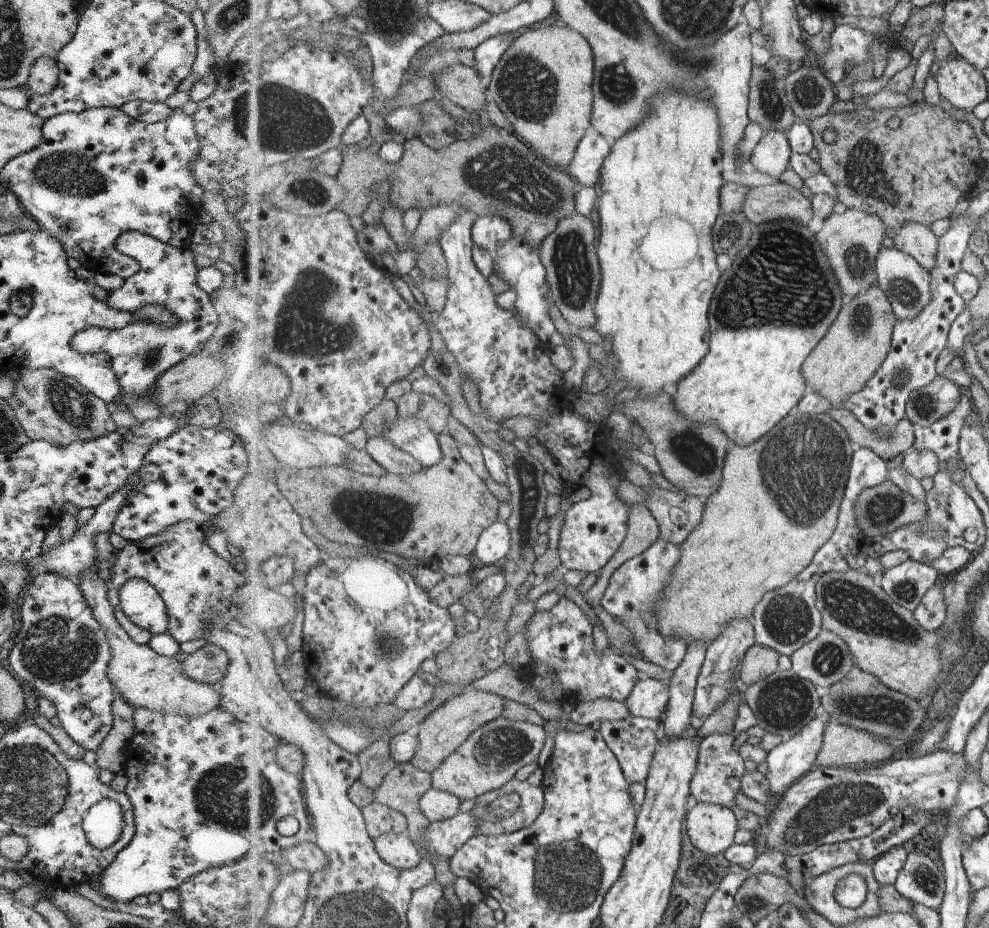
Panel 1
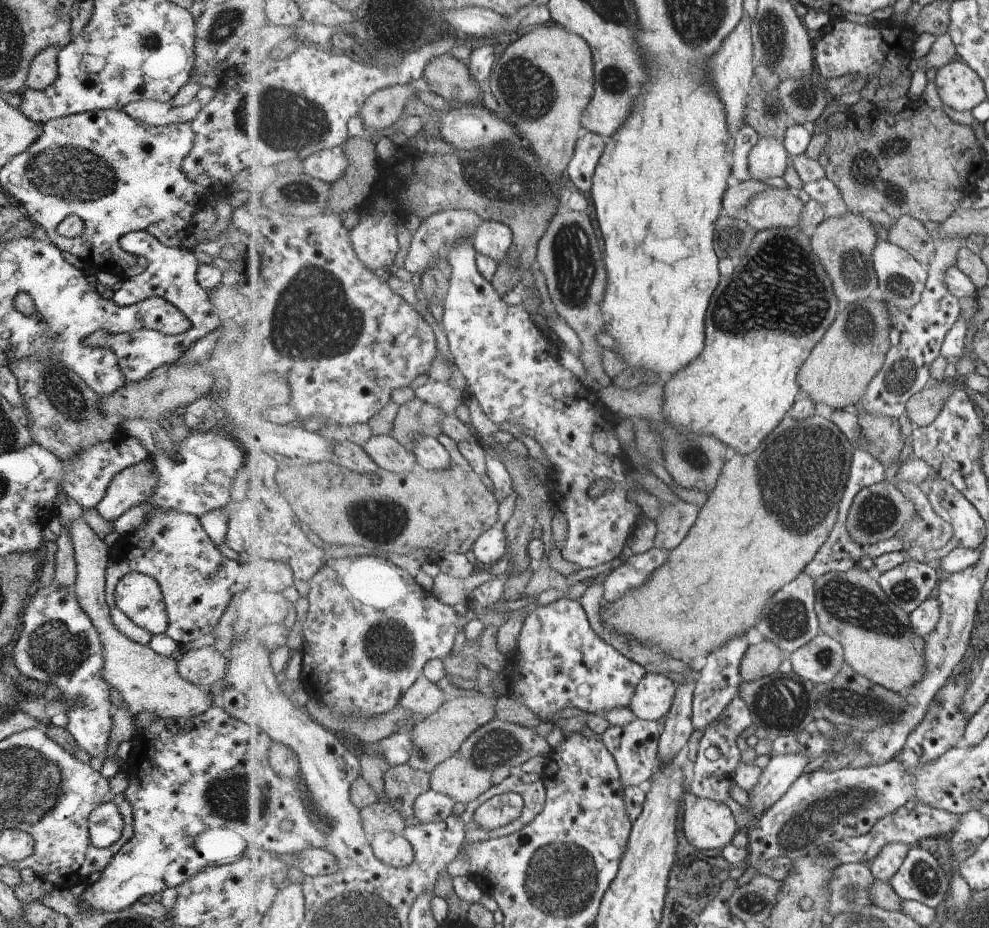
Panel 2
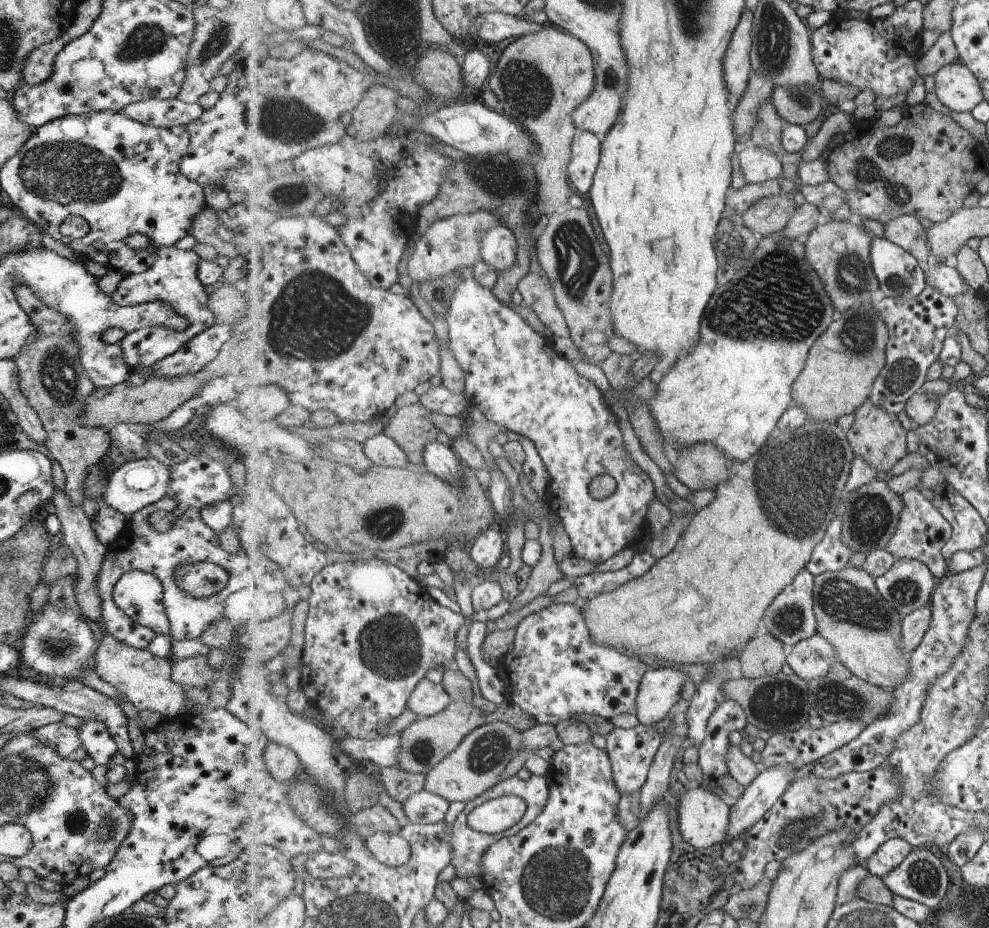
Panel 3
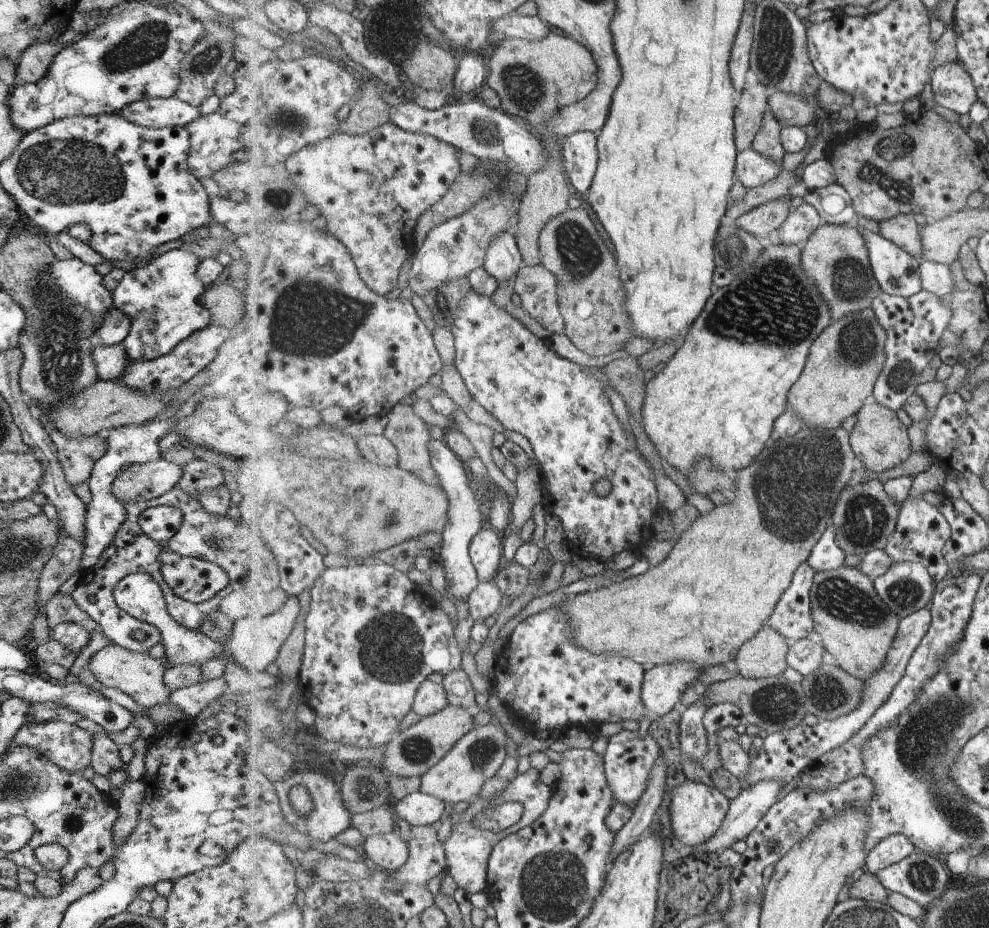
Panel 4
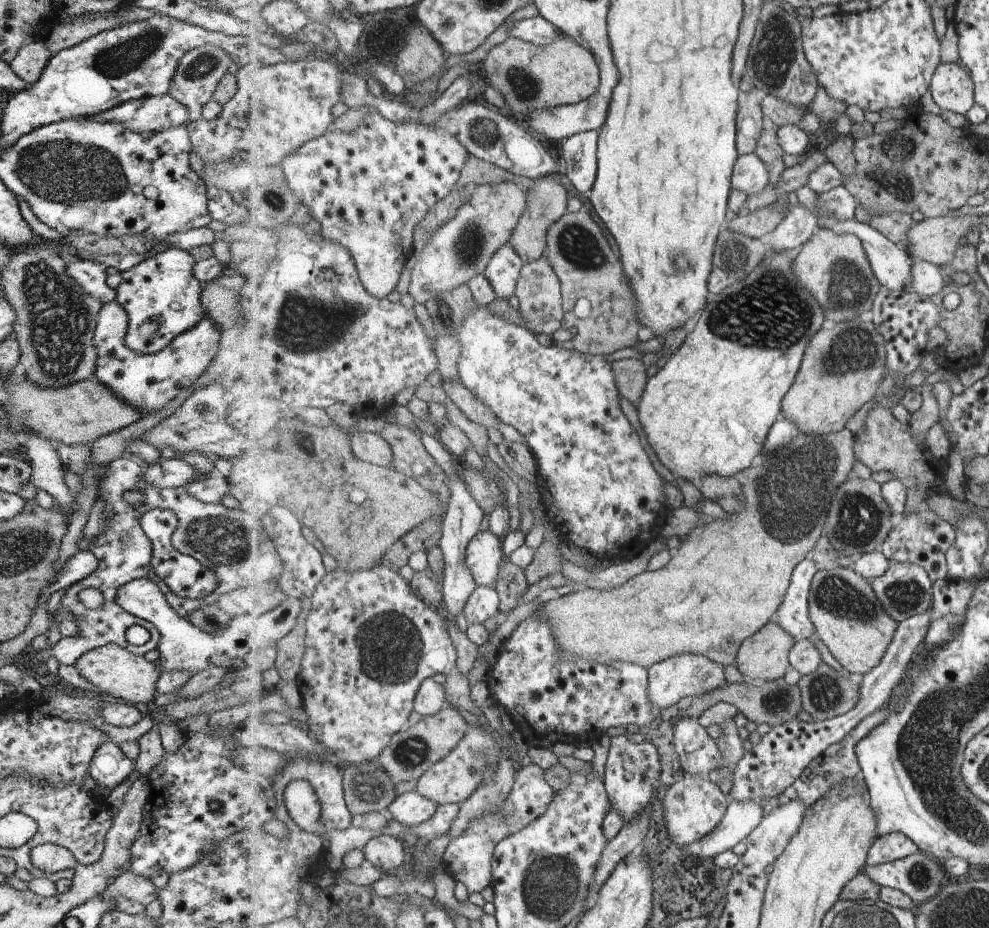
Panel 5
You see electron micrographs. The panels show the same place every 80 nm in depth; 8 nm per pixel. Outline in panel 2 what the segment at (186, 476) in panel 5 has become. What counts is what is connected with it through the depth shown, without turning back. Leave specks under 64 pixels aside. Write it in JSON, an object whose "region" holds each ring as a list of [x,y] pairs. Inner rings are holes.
{"region":[[[151,458],[143,459],[138,463],[126,466],[120,473],[117,473],[112,481],[107,485],[103,498],[96,504],[97,512],[109,522],[113,522],[118,516],[127,512],[131,507],[139,506],[144,503],[156,487],[158,474],[154,469]]]}

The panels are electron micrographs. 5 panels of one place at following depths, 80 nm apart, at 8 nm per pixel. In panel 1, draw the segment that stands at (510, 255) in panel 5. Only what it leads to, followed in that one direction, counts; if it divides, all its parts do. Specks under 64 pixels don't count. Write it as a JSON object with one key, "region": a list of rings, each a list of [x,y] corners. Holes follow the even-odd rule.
{"region":[[[497,214],[477,217],[472,228],[475,244],[491,252],[500,249],[515,235],[512,225]]]}

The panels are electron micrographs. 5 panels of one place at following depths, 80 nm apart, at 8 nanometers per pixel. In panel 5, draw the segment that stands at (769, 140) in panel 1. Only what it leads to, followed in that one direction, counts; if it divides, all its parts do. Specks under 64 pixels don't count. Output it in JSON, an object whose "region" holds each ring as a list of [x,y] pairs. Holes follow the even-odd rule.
{"region":[[[756,153],[739,157],[732,176],[732,190],[752,197],[761,194],[769,182],[768,168]]]}

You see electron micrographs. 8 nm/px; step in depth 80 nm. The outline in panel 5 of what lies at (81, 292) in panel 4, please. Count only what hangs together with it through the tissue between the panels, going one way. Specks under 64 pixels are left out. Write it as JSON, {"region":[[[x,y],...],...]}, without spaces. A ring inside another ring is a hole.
{"region":[[[78,260],[66,264],[66,273],[92,297],[98,298],[102,304],[113,301],[115,291],[105,285],[105,265],[92,261]]]}

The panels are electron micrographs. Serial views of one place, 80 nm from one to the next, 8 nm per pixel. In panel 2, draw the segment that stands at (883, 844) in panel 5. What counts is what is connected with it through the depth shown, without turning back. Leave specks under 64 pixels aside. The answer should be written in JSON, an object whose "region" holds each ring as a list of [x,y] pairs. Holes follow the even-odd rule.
{"region":[[[894,842],[884,846],[881,852],[869,863],[876,879],[890,882],[905,862],[911,847],[904,842]]]}

